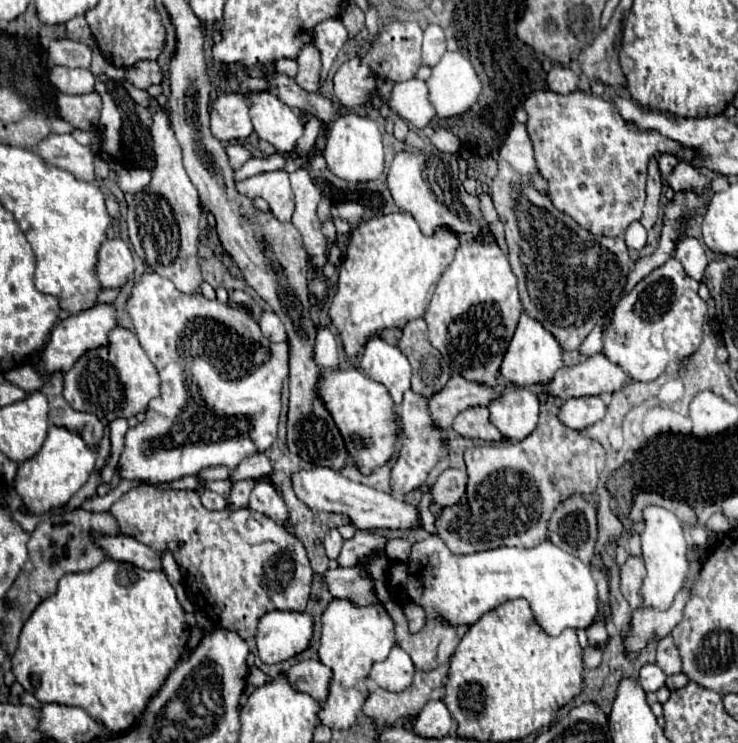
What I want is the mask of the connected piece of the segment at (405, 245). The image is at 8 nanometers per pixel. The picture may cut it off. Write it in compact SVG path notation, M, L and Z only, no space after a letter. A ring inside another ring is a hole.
M408 212L363 219L348 236L346 258L340 266L336 294L328 310L328 316L340 334L346 356L354 358L374 334L380 334L386 328L404 328L408 322L424 318L430 298L436 290L436 284L444 274L446 266L452 262L458 244L460 244L460 236L452 236L452 232L448 232L446 228L440 228L436 236L430 238L424 236L416 220Z

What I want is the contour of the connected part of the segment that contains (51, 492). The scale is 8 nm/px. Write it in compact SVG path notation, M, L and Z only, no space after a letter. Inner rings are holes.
M50 426L48 438L42 446L42 450L32 456L30 460L18 464L18 472L14 478L14 490L22 498L24 512L28 516L34 514L46 514L52 508L64 506L90 478L96 462L96 448L88 448L80 436L74 432L68 432L66 428Z

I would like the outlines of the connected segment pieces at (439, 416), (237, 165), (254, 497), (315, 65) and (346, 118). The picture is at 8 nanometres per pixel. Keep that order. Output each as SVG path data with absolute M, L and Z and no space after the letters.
M454 374L448 384L434 394L428 400L428 412L434 420L434 424L442 430L450 428L454 418L464 412L464 408L472 406L488 406L488 400L496 396L496 392L502 392L502 386L496 388L484 388L480 384L472 384L464 380L462 376Z
M230 144L230 146L226 148L226 152L228 152L228 158L230 158L230 166L232 166L234 170L240 170L240 168L244 166L244 162L250 158L248 150L246 150L244 146L240 146L240 144Z
M268 480L268 484L256 484L252 488L250 508L256 510L256 512L262 512L266 516L270 516L274 522L288 524L286 522L286 518L288 518L286 504L282 502L280 494L276 492L276 488L274 488L274 484L270 480Z
M314 42L306 44L300 54L298 54L298 74L296 82L306 90L306 92L318 92L320 86L320 68L322 68L322 56L320 50L316 48Z
M346 112L338 116L328 132L324 158L328 170L346 182L370 182L384 172L384 150L380 124L368 116L358 116L356 112Z

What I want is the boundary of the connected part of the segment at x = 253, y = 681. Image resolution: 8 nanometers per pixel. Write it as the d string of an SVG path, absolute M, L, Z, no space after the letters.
M254 666L254 668L249 669L246 681L250 685L260 687L267 683L268 679L268 675L264 674L260 668L256 668L256 666Z

